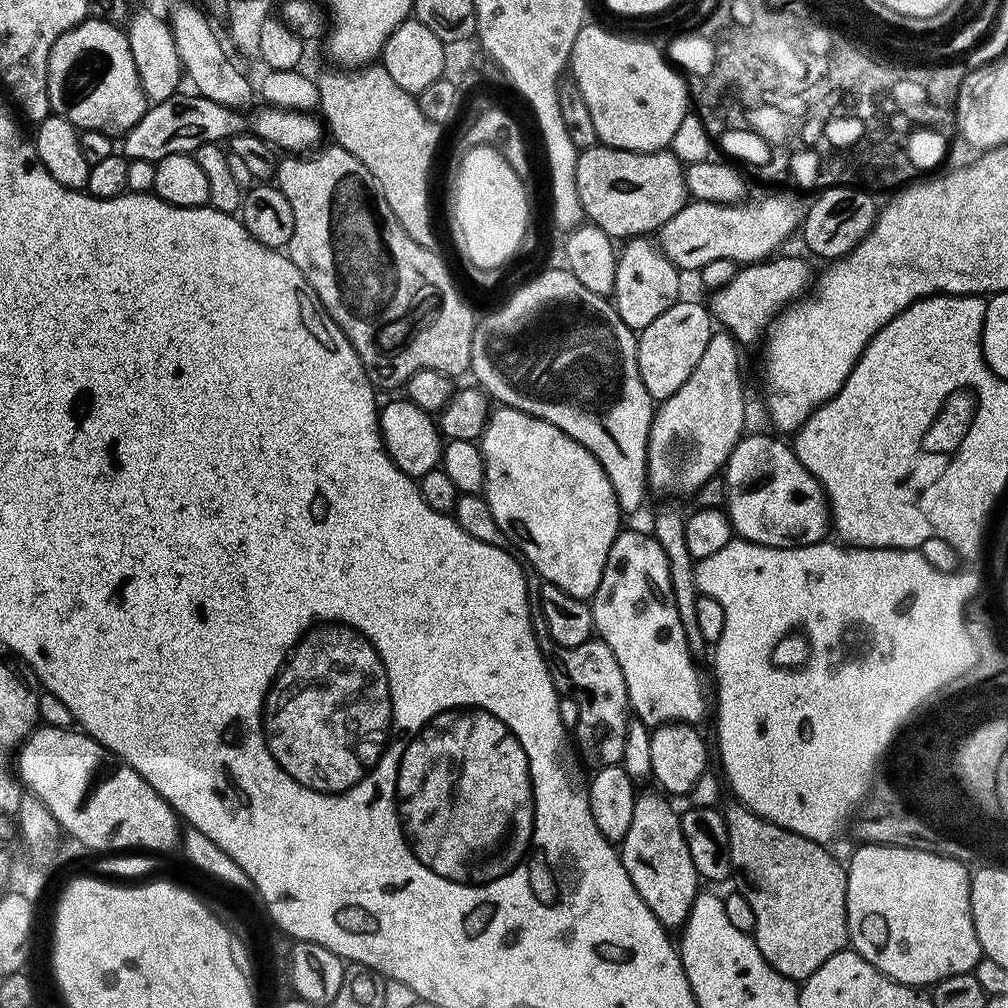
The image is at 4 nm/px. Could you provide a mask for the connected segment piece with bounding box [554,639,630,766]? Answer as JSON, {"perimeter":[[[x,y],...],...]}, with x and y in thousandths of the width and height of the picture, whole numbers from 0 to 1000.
{"perimeter":[[[596,634],[588,641],[574,643],[556,643],[553,646],[552,659],[550,655],[550,671],[563,683],[571,683],[569,693],[571,696],[584,695],[581,704],[581,719],[575,727],[574,733],[580,739],[593,744],[593,750],[598,751],[598,759],[615,758],[619,752],[619,741],[623,731],[623,693],[625,688],[621,681],[621,673],[617,669],[617,661],[613,661],[613,653],[609,653],[609,645],[601,641]]]}

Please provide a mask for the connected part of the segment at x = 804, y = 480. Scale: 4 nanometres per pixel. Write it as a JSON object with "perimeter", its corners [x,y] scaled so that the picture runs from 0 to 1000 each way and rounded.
{"perimeter":[[[739,432],[722,451],[722,458],[716,465],[718,479],[723,485],[736,483],[742,472],[746,476],[754,475],[751,484],[742,484],[731,496],[721,497],[720,509],[729,531],[765,544],[813,540],[818,535],[817,527],[823,524],[823,505],[817,483],[782,440],[766,433]]]}

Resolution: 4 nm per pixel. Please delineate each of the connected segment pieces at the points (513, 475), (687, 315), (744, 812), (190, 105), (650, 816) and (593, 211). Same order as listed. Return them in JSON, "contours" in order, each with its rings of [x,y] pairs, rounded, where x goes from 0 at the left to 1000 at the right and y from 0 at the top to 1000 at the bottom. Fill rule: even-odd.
{"contours":[[[[493,404],[493,409],[488,414],[483,414],[482,420],[478,425],[478,432],[474,438],[476,449],[480,451],[480,483],[479,491],[484,498],[484,504],[491,514],[492,520],[497,526],[512,523],[524,537],[520,540],[520,548],[524,551],[526,559],[532,563],[532,567],[537,572],[537,576],[554,581],[562,589],[571,591],[577,596],[582,596],[591,588],[593,577],[597,577],[597,565],[601,562],[601,554],[605,550],[605,542],[609,538],[611,529],[616,527],[617,509],[615,507],[615,499],[611,496],[609,486],[605,482],[605,474],[599,468],[599,463],[589,454],[589,450],[585,450],[585,446],[581,446],[574,438],[568,437],[559,425],[553,425],[550,421],[544,421],[541,417],[534,417],[530,413],[524,413],[520,409],[516,409],[513,405]]],[[[672,297],[661,312],[653,312],[645,323],[634,326],[631,338],[631,358],[636,370],[660,369],[663,373],[671,373],[669,377],[640,376],[641,387],[652,398],[660,397],[675,386],[675,378],[681,376],[684,369],[696,355],[700,343],[708,328],[708,314],[701,305],[698,306],[690,298]]],[[[727,799],[723,803],[720,802],[718,806],[718,814],[724,826],[725,859],[728,873],[732,875],[730,877],[731,884],[734,884],[744,895],[744,903],[748,903],[748,919],[750,920],[748,932],[752,942],[756,946],[756,950],[760,950],[762,957],[772,966],[791,974],[802,972],[804,966],[808,966],[808,962],[812,962],[812,958],[815,958],[815,954],[819,954],[819,950],[838,943],[843,937],[841,931],[841,867],[838,858],[836,856],[832,857],[821,845],[822,842],[810,833],[802,832],[791,825],[782,824],[778,820],[772,820],[771,817],[756,813],[750,806],[744,805],[738,799]]],[[[181,91],[152,102],[141,117],[122,134],[120,150],[126,158],[155,162],[169,153],[193,152],[196,145],[224,141],[241,128],[241,115],[233,108],[220,105],[197,93],[184,97]]],[[[632,789],[625,823],[613,844],[615,854],[621,859],[621,867],[625,867],[625,875],[629,883],[633,883],[637,895],[641,895],[649,911],[653,911],[660,922],[668,923],[674,922],[685,907],[685,899],[692,884],[692,870],[677,827],[672,803],[667,803],[662,798],[664,795],[655,790]]],[[[588,145],[571,157],[571,184],[579,213],[608,238],[648,231],[679,206],[685,194],[679,173],[678,162],[663,149],[629,152]]]]}

